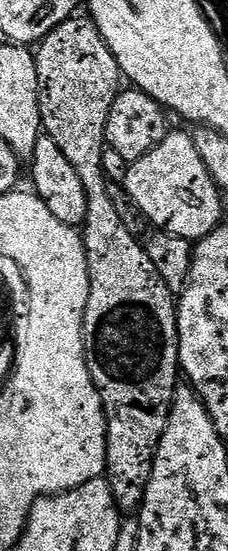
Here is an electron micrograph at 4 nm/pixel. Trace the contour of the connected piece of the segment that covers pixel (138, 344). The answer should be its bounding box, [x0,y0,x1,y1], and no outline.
[36,17,179,513]

